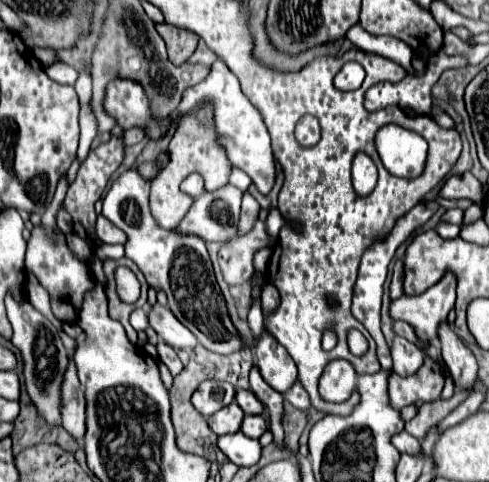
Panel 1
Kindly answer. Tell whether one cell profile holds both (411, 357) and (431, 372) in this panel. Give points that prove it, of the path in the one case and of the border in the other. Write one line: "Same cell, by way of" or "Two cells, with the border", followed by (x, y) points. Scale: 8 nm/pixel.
Two cells, with the border (393, 372), (401, 376), (410, 376), (422, 366), (424, 359), (430, 358), (435, 362), (440, 362)

